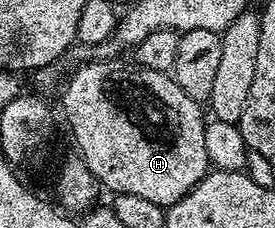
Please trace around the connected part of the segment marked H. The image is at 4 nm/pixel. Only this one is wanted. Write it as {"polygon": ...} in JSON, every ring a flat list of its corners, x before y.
{"polygon":[[86,62,65,81,62,92,62,112,66,115,66,124,70,127,70,136,78,147,77,155,88,166,95,180,103,189,111,188,111,193,127,192,137,194,139,198,148,198,163,206,174,204,184,194,188,194,211,171,212,161,204,146,204,130,208,123,204,108,199,101,188,98,184,90,174,80,173,75,157,72,151,68,138,66,138,130,132,128,96,90,96,74,104,72,102,62]]}

